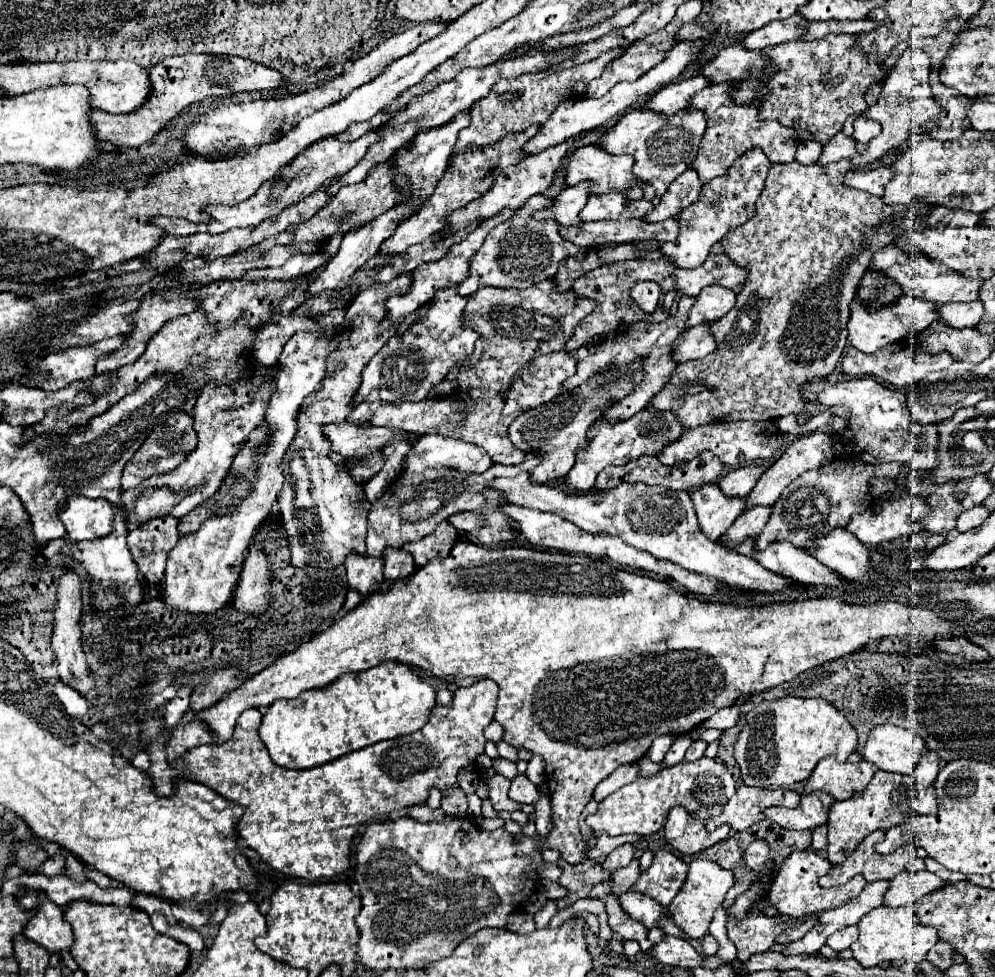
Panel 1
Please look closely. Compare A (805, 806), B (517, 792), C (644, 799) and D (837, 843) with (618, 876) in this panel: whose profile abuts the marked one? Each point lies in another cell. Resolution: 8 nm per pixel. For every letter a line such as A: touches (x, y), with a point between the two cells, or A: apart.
A: apart
B: apart
C: apart
D: apart

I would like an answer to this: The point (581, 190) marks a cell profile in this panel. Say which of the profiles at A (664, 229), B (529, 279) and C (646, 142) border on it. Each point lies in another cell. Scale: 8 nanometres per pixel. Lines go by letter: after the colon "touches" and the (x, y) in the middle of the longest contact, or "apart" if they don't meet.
A: touches (571, 225)
B: touches (545, 219)
C: apart

